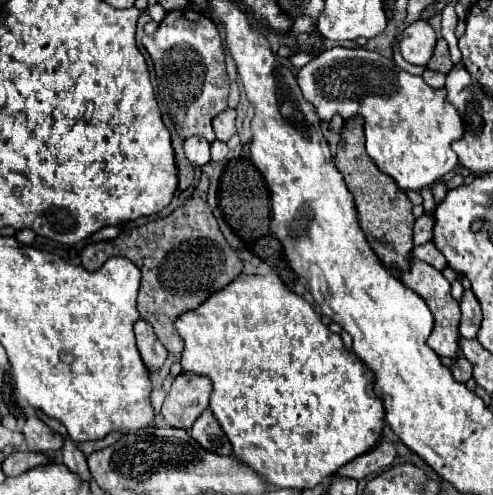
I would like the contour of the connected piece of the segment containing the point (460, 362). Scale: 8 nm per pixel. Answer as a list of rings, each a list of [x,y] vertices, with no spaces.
[[[458,356],[450,370],[452,370],[452,376],[454,376],[456,382],[464,384],[464,382],[468,382],[472,378],[472,366],[470,366],[470,362],[464,356]]]

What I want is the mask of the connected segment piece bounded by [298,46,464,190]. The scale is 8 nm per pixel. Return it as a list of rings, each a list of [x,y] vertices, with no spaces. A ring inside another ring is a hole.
[[[334,46],[298,70],[298,84],[322,122],[330,122],[334,114],[340,114],[344,122],[356,116],[364,120],[370,158],[396,180],[400,190],[420,190],[458,164],[450,144],[462,136],[464,126],[454,106],[448,106],[446,90],[430,88],[422,76],[400,70],[382,54],[366,48]]]

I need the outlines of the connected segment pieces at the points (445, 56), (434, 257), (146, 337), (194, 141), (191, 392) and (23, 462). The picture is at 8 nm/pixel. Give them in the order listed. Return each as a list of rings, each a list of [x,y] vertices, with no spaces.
[[[444,38],[438,40],[436,48],[434,48],[434,56],[430,58],[428,66],[430,70],[434,72],[442,72],[442,74],[448,74],[452,70],[452,60],[450,60],[450,52],[448,52],[448,44]]]
[[[426,242],[426,244],[422,244],[422,246],[416,246],[416,248],[412,250],[412,254],[414,254],[416,260],[422,260],[422,262],[434,266],[436,270],[444,270],[444,268],[446,268],[446,260],[444,260],[442,254],[436,250],[436,246],[432,246],[432,242]]]
[[[138,320],[134,324],[134,332],[136,332],[136,344],[138,344],[138,350],[140,350],[140,356],[146,364],[146,368],[152,372],[152,370],[158,370],[162,368],[168,352],[166,348],[160,346],[156,334],[152,332],[152,326],[144,320]]]
[[[200,136],[186,138],[184,152],[186,152],[186,158],[196,166],[204,166],[210,162],[210,142],[200,138]]]
[[[198,374],[176,376],[162,406],[164,422],[174,428],[190,428],[194,420],[208,408],[210,394],[212,382],[206,376]]]
[[[16,450],[14,454],[10,454],[2,462],[2,470],[6,472],[6,476],[18,476],[24,470],[30,470],[30,468],[42,466],[42,464],[50,464],[50,462],[52,462],[52,458],[48,458],[46,454],[28,452],[28,450]]]

